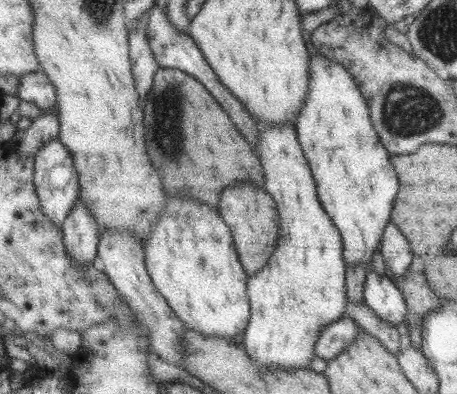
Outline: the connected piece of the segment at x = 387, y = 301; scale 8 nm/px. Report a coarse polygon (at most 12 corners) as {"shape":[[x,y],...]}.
{"shape":[[369,270],[362,302],[392,326],[405,322],[406,305],[389,277]]}

